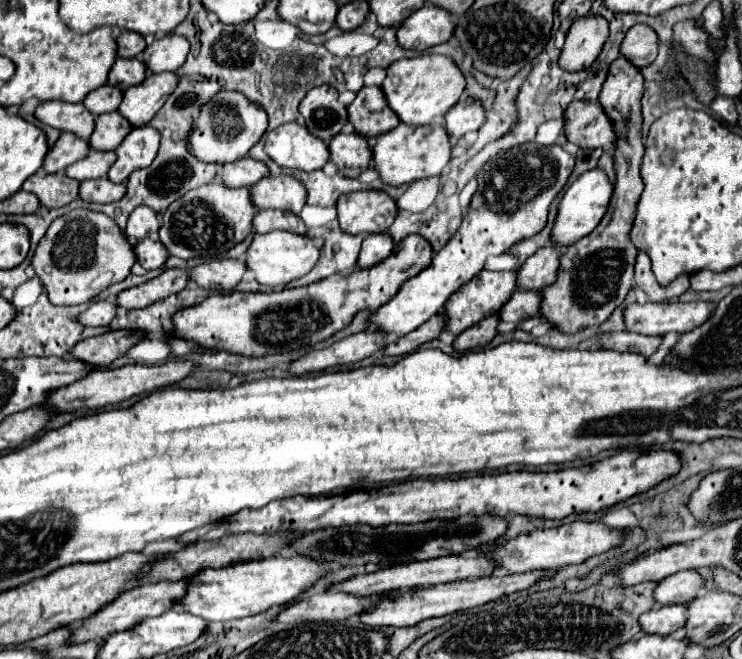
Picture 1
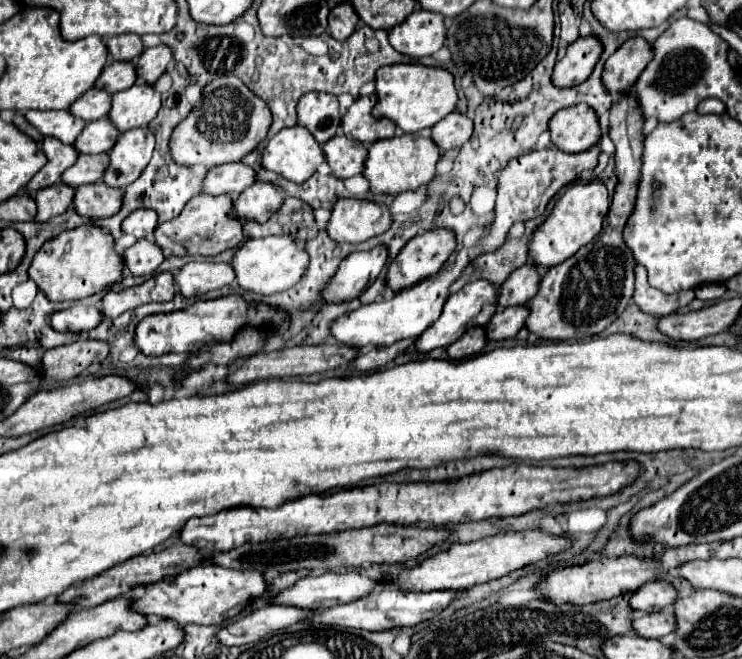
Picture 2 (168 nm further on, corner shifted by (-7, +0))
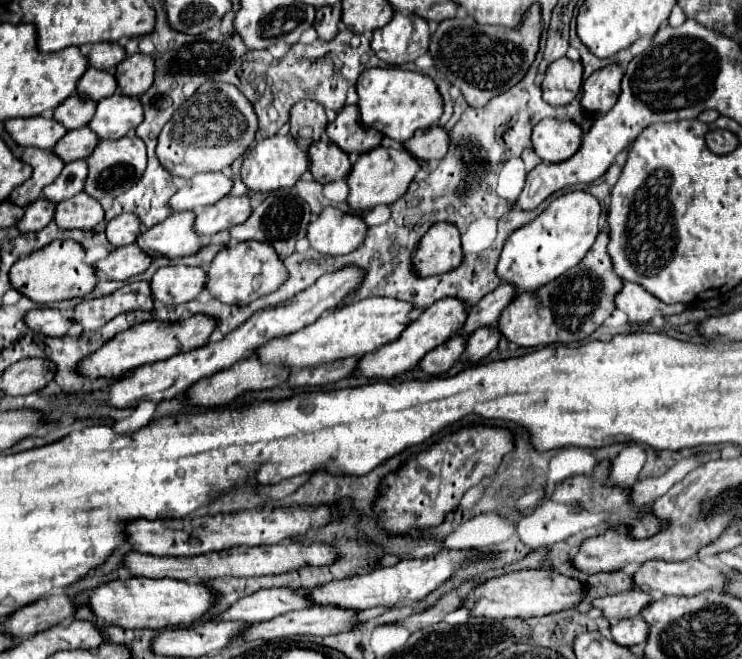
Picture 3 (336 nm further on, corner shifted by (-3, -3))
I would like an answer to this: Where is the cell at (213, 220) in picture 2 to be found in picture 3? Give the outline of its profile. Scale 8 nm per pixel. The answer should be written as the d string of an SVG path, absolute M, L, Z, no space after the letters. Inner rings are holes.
M171 213L163 223L145 229L137 237L137 245L151 257L177 259L193 255L203 247L201 237L193 229L195 213Z

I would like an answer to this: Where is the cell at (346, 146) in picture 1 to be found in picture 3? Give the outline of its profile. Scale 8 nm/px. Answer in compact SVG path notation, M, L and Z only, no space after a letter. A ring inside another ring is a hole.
M325 135L317 143L311 143L311 147L307 149L307 155L311 161L309 171L313 179L323 185L345 179L351 171L347 153L343 155L343 151L335 143L331 143Z

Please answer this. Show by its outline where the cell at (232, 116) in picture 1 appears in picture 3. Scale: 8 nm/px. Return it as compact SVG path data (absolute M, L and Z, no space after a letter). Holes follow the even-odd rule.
M203 83L163 127L157 143L159 163L177 177L189 179L197 173L223 171L247 151L257 133L253 105L231 83Z

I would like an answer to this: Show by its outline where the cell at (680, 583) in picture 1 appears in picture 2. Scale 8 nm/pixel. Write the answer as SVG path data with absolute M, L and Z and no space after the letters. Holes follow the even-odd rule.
M657 580L641 586L633 596L631 596L631 606L639 612L659 612L671 608L677 600L677 590L671 582Z

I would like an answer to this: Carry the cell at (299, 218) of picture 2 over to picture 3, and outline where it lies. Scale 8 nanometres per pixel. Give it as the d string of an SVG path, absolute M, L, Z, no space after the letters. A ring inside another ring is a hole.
M275 193L275 195L269 195L265 201L261 201L253 209L253 213L249 215L249 219L245 223L239 223L239 225L231 227L229 233L231 233L231 237L235 241L249 241L249 239L253 239L253 241L269 243L281 255L281 259L285 259L287 255L293 253L297 239L305 237L307 225L309 225L309 217L311 217L309 207L299 195Z

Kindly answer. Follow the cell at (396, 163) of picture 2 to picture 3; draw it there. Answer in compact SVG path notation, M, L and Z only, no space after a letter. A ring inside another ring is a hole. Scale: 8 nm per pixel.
M375 147L375 149L359 155L347 175L347 185L349 185L347 203L349 203L349 207L353 211L367 211L377 205L395 203L399 197L405 195L409 183L413 181L415 173L419 169L421 169L421 163L401 147L389 147L389 149Z

